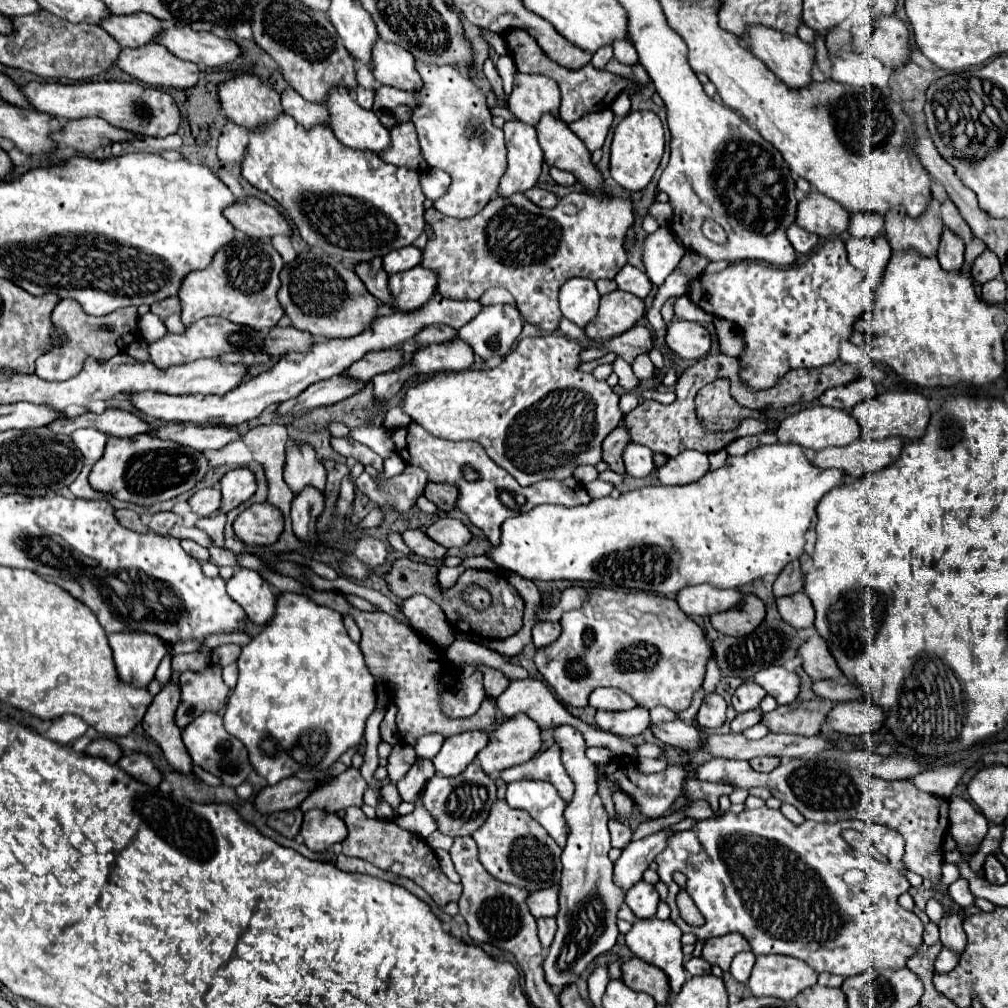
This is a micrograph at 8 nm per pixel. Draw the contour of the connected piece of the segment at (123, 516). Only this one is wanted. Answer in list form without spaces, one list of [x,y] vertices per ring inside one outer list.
[[[115,509],[115,519],[133,531],[147,531],[147,527],[141,523],[139,515],[133,509]]]

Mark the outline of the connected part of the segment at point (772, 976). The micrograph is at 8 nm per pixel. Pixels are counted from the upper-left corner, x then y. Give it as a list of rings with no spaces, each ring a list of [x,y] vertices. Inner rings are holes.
[[[759,955],[749,977],[753,995],[795,999],[803,989],[817,983],[817,973],[803,961],[787,955]]]

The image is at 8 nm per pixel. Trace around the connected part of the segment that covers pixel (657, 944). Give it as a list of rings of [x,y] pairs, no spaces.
[[[651,917],[651,921],[635,921],[631,931],[625,935],[627,937],[627,947],[633,951],[633,955],[637,955],[639,959],[657,965],[659,969],[663,969],[669,977],[669,985],[673,995],[679,993],[681,985],[687,981],[687,973],[683,967],[683,951],[681,951],[681,929],[671,921],[671,919],[657,919]]]

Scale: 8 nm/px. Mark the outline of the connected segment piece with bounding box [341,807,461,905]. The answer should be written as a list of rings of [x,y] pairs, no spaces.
[[[347,807],[343,821],[349,829],[347,839],[341,843],[343,845],[343,855],[365,859],[365,861],[373,863],[379,869],[385,869],[385,871],[397,873],[401,877],[413,879],[417,885],[421,885],[431,895],[431,899],[437,905],[445,905],[449,901],[459,901],[461,885],[451,883],[447,879],[447,875],[441,871],[439,861],[437,861],[433,849],[427,845],[427,841],[423,841],[421,837],[413,835],[407,829],[397,827],[391,821],[369,819],[369,817],[365,817],[365,813],[359,807]]]

